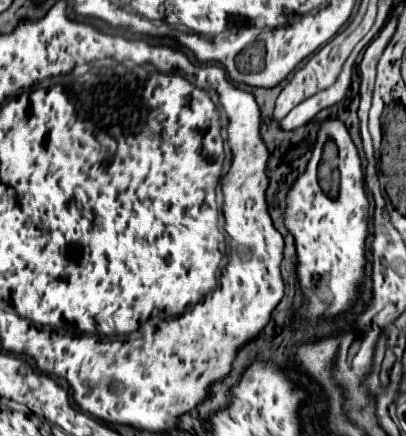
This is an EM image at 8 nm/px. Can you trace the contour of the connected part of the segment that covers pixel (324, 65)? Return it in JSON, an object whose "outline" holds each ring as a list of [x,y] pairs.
{"outline":[[[343,42],[337,50],[331,50],[327,44],[319,52],[315,52],[281,90],[275,104],[273,114],[275,120],[279,122],[283,116],[287,116],[287,112],[291,112],[295,104],[301,104],[303,98],[313,96],[315,92],[321,92],[323,88],[335,84],[341,68],[343,68]]]}

